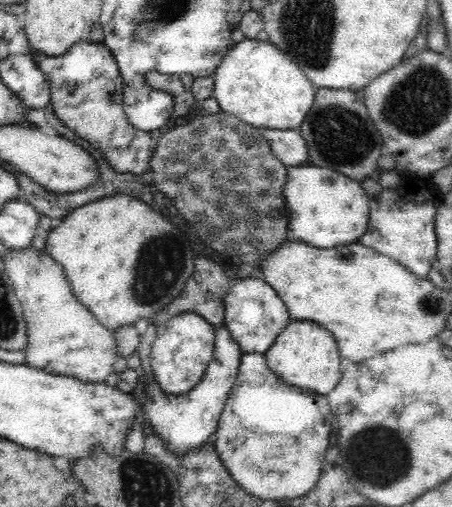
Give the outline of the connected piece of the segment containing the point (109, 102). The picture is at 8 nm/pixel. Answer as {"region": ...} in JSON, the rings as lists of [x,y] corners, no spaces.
{"region":[[[89,40],[79,41],[69,51],[57,58],[51,58],[34,51],[31,56],[37,67],[46,75],[51,85],[51,100],[54,113],[61,122],[75,131],[77,136],[84,138],[91,146],[98,148],[107,162],[118,173],[132,172],[143,174],[149,170],[149,160],[157,139],[165,131],[175,128],[175,120],[181,116],[188,117],[193,106],[194,94],[191,84],[194,78],[189,74],[167,74],[156,71],[145,74],[146,82],[153,88],[166,90],[174,96],[174,111],[167,125],[161,126],[155,132],[140,132],[129,124],[122,107],[123,81],[113,56],[113,53],[101,42]]]}

